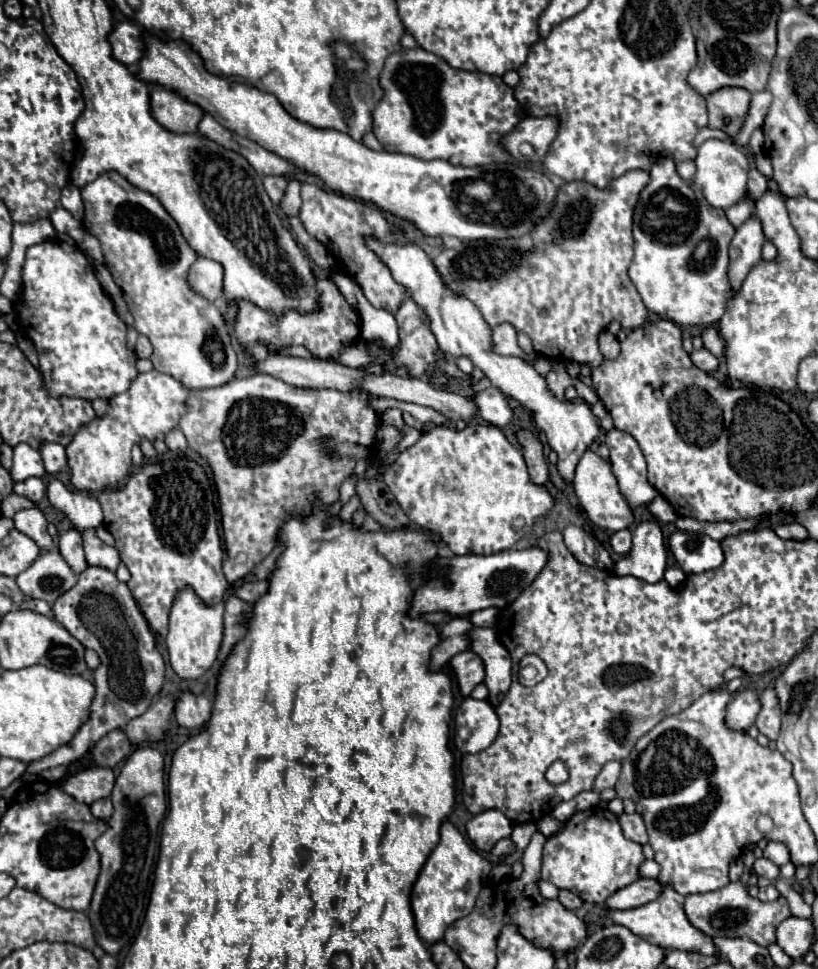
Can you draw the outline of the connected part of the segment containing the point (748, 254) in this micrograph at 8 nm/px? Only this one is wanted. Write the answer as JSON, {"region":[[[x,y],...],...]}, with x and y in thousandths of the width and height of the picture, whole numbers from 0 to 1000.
{"region":[[[918,223],[908,233],[901,235],[891,254],[891,279],[889,279],[889,287],[896,301],[903,301],[918,275],[923,275],[923,270],[930,268],[933,250],[935,244],[928,225]]]}

